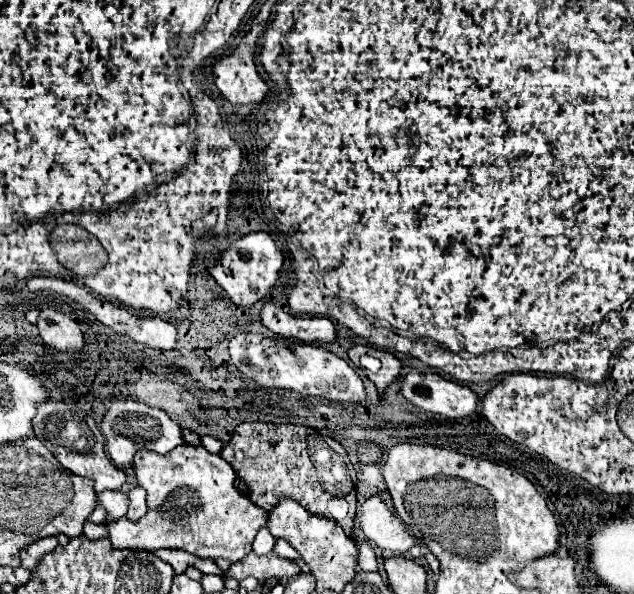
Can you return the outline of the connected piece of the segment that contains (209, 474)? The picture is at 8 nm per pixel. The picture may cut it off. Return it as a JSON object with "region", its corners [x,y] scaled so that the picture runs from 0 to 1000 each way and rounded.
{"region":[[[295,747],[279,751],[267,764],[248,764],[222,754],[216,758],[210,788],[219,818],[229,818],[232,825],[235,859],[216,879],[191,872],[185,875],[185,882],[169,882],[178,923],[219,923],[219,926],[282,923],[314,939],[358,939],[368,946],[377,946],[383,936],[396,929],[402,899],[421,879],[421,862],[402,852],[390,835],[374,828],[368,815],[371,795],[368,788],[361,788],[361,778],[352,774],[345,764],[333,764],[320,751],[295,751]]]}

